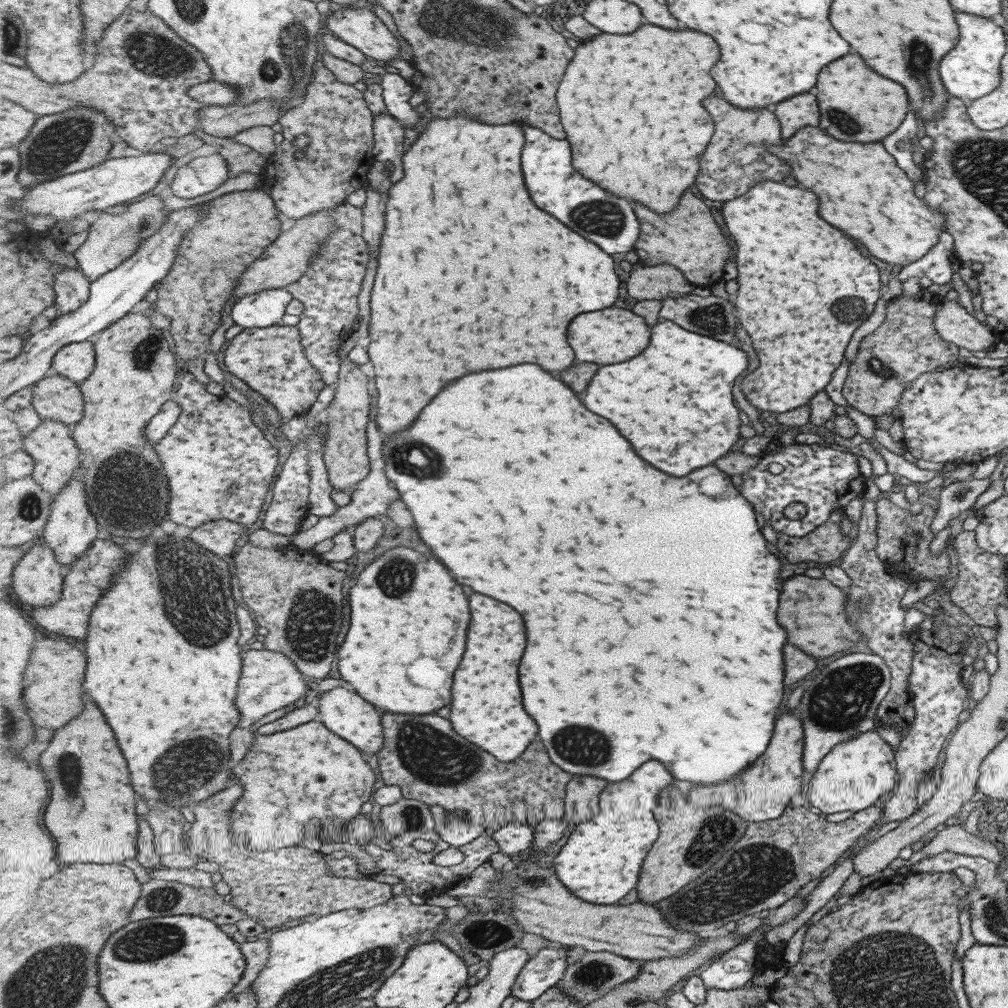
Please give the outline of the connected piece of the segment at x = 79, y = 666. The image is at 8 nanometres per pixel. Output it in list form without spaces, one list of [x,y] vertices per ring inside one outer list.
[[[38,640],[34,644],[34,651],[30,656],[30,663],[24,678],[25,704],[29,704],[29,710],[37,710],[35,714],[38,725],[56,731],[63,728],[67,722],[85,710],[83,704],[83,684],[85,684],[85,668],[87,668],[87,656],[83,650],[79,650],[73,642],[65,640]]]

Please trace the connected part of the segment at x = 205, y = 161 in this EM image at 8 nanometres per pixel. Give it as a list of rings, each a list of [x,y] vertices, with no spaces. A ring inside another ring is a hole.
[[[221,154],[201,155],[176,170],[171,188],[178,197],[197,198],[217,190],[227,178],[229,166]]]

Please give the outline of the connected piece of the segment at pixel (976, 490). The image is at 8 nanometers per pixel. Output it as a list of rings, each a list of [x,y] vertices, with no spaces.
[[[989,478],[983,480],[966,479],[949,484],[941,489],[938,495],[938,509],[933,520],[929,524],[929,530],[933,535],[943,529],[950,518],[955,518],[960,513],[972,508],[979,494],[983,494],[989,487]]]

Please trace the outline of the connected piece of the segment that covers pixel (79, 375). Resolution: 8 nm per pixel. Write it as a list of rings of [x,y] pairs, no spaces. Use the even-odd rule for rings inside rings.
[[[85,341],[61,348],[54,358],[53,368],[59,376],[69,378],[77,384],[88,380],[97,366],[94,343]]]

